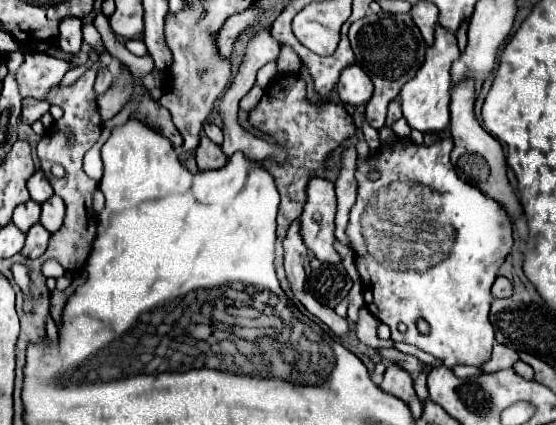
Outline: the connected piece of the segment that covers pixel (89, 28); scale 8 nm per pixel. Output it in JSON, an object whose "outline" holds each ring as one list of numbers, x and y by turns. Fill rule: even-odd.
{"outline":[[86,21,84,23,84,41,90,43,92,47,102,47,102,41,100,41,100,33,96,31,96,27,92,25,92,21]]}

